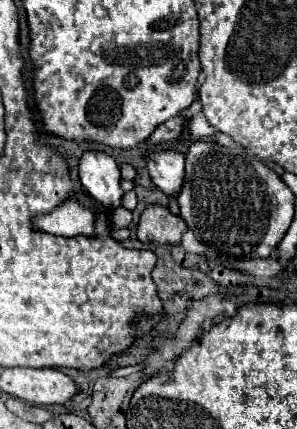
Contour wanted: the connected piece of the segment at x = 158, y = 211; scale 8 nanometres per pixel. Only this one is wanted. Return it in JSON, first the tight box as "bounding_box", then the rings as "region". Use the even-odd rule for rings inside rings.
{"bounding_box":[137,203,187,243],"region":[[[159,203],[147,205],[147,209],[141,213],[139,225],[137,225],[137,239],[143,243],[179,243],[181,233],[187,229],[185,221],[179,215],[173,215],[169,207],[163,207]]]}

